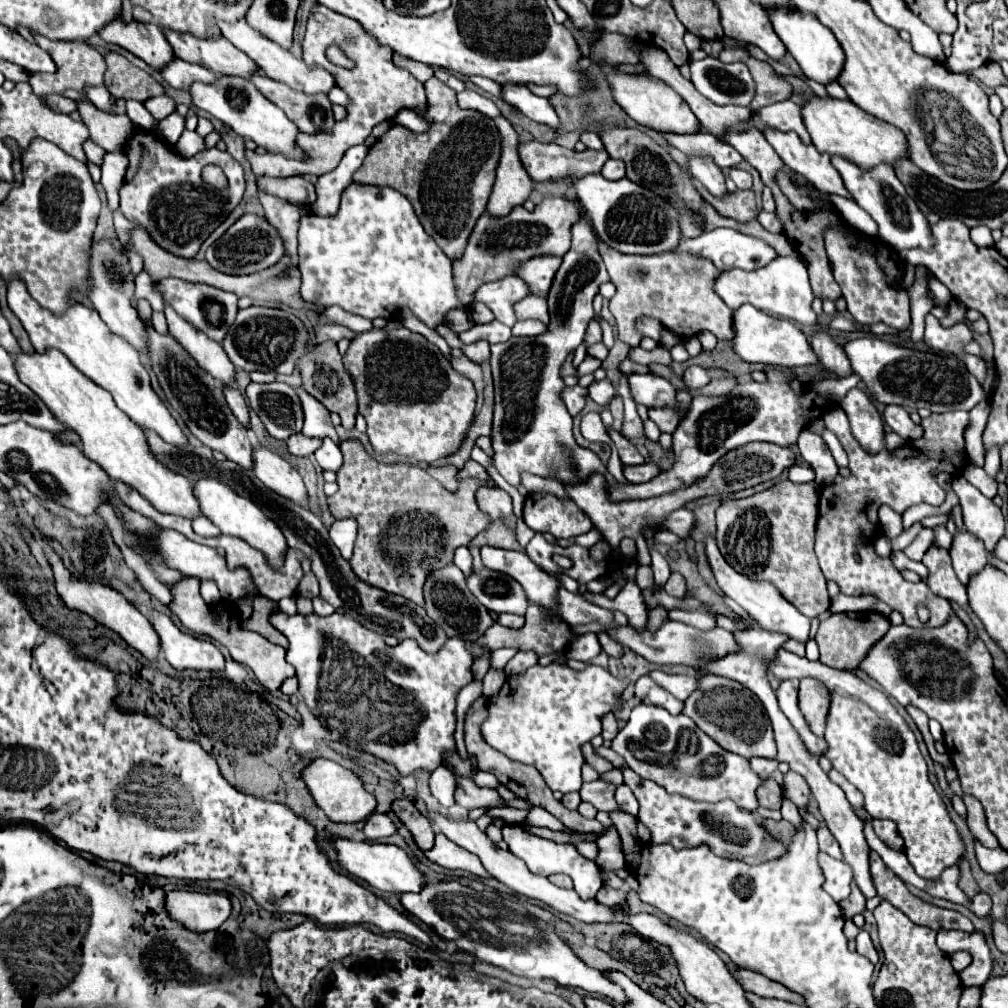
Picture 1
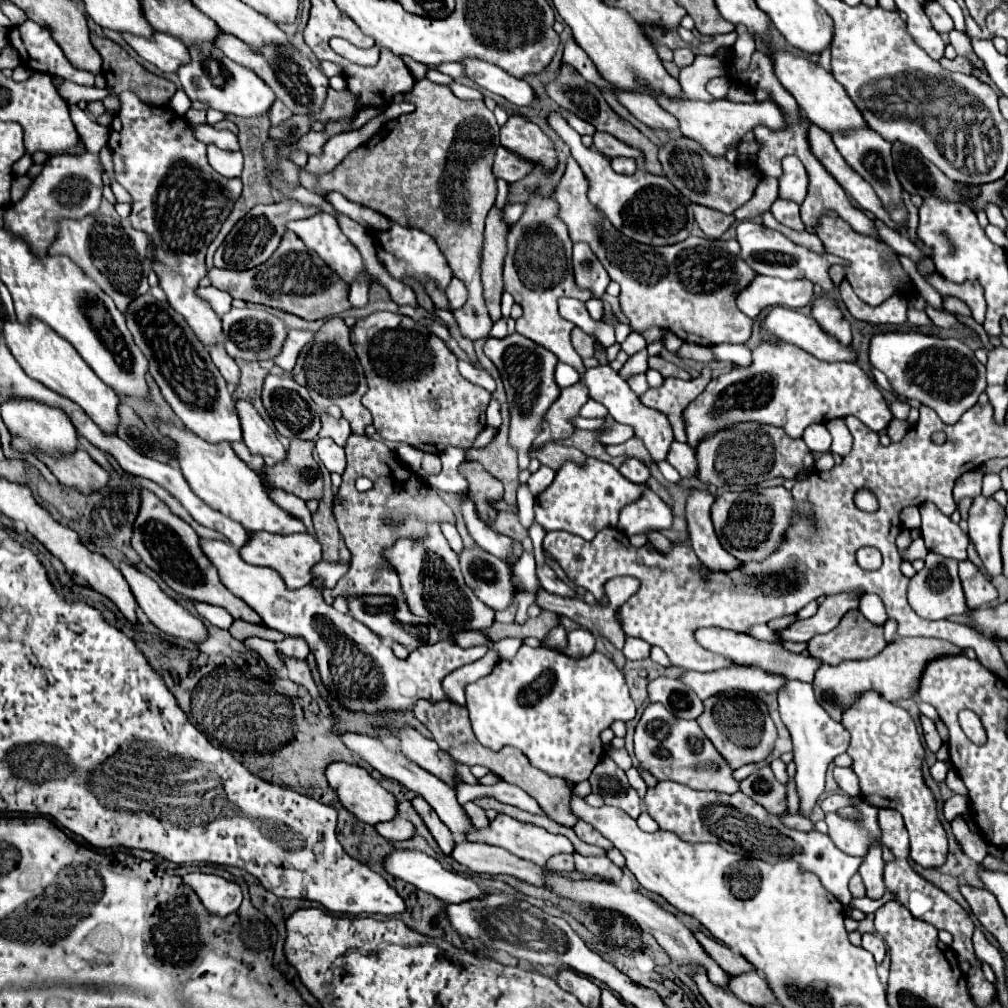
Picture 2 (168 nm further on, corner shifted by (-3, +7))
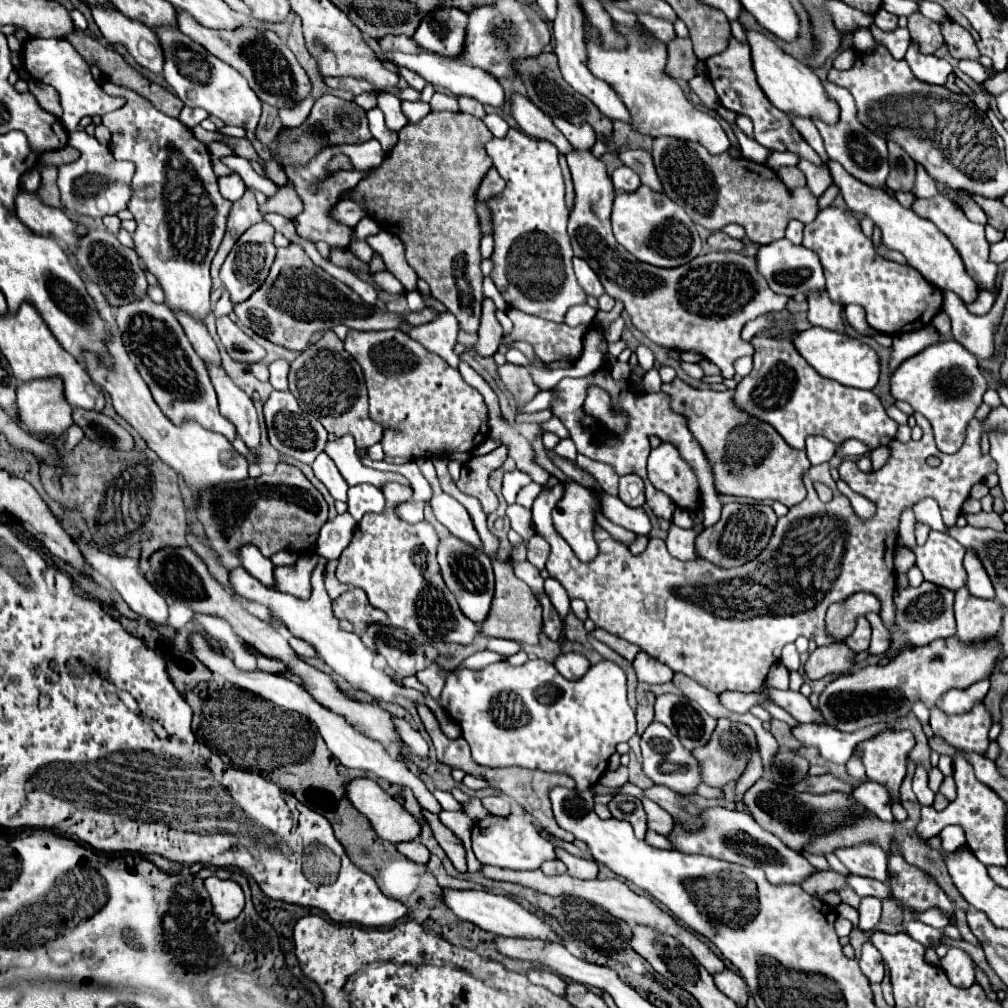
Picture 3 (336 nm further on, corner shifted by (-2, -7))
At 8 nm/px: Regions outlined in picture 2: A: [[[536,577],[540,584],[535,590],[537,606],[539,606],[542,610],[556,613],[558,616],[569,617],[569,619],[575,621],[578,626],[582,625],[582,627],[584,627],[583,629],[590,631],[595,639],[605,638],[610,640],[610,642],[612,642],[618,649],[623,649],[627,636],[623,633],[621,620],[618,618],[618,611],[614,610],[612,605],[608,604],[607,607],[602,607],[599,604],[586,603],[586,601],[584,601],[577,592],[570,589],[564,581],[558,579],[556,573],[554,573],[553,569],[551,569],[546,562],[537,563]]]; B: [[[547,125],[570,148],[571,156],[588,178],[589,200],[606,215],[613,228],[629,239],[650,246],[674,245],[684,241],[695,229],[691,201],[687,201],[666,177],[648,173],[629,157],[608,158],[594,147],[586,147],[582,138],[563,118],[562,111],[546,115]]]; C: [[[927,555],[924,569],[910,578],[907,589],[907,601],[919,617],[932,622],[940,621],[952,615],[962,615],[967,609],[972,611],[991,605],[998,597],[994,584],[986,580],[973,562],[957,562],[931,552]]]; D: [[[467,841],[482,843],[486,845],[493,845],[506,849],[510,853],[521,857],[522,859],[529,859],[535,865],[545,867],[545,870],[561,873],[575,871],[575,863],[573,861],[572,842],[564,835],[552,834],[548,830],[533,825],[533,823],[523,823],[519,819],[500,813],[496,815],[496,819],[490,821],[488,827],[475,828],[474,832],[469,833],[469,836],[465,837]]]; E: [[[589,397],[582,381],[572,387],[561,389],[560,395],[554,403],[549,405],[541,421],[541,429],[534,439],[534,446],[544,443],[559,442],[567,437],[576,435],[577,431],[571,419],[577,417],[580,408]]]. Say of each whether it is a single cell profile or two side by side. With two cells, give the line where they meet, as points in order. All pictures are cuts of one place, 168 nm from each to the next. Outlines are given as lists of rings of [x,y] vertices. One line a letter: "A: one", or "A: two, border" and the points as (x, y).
A: two, border (539, 586), (564, 596), (577, 595)
B: two, border (611, 158), (609, 160), (610, 165), (620, 173), (630, 174), (640, 167)
C: two, border (959, 562), (958, 579), (967, 608)
D: two, border (570, 854), (554, 854), (545, 863), (545, 866)
E: one

